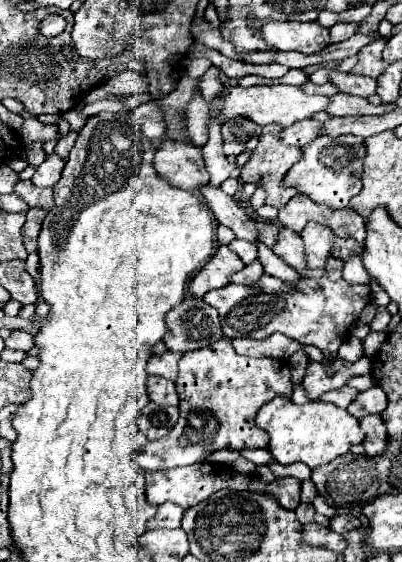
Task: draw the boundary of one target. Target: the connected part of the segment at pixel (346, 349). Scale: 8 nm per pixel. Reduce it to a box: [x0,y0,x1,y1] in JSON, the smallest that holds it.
[338,336,363,363]

